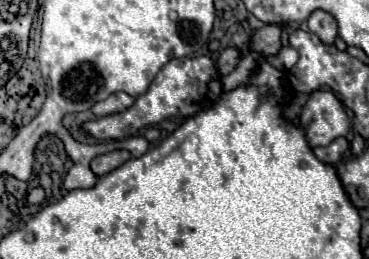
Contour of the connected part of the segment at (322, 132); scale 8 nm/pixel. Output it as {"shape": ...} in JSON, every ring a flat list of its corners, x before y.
{"shape":[[312,91,300,113,300,127,310,147,328,145,350,129,342,103,330,91]]}

